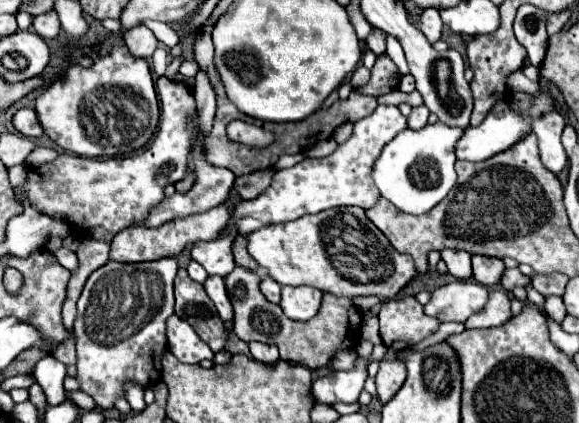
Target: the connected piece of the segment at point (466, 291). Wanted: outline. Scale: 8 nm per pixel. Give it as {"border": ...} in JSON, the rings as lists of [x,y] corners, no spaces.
{"border":[[[455,281],[437,287],[431,293],[431,301],[425,305],[425,313],[441,321],[461,321],[465,323],[477,311],[483,311],[489,299],[489,291],[481,283]]]}

